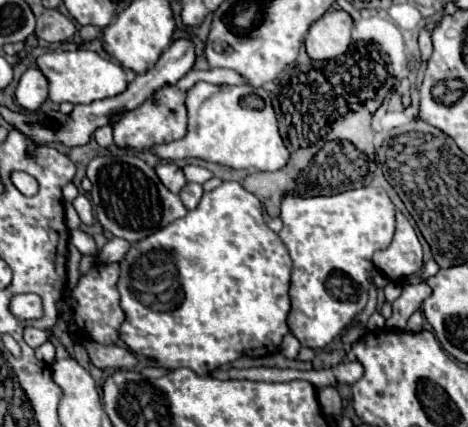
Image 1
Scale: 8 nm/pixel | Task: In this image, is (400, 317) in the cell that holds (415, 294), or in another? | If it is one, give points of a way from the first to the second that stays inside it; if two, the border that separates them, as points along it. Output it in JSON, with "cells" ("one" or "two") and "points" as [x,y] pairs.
{"cells":"one","points":[[401,317]]}

